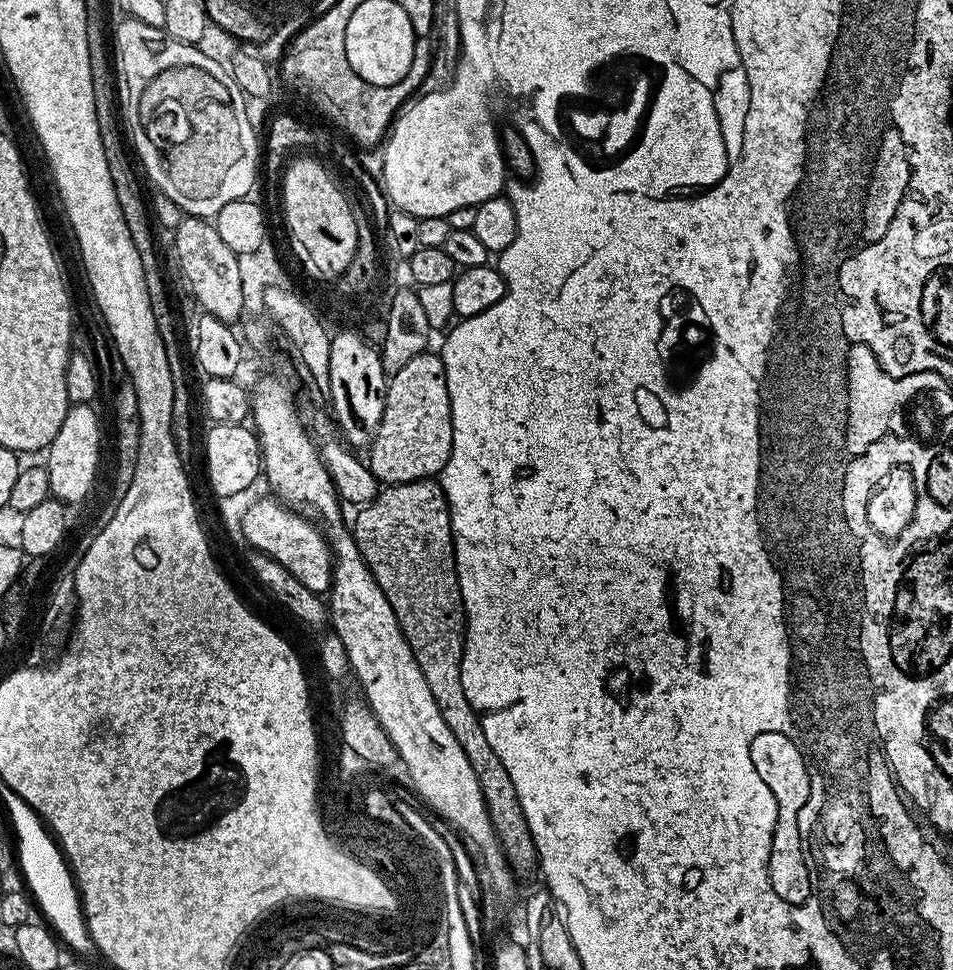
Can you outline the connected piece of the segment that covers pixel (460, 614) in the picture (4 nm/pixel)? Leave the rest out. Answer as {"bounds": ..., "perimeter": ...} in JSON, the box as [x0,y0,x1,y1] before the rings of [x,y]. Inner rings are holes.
{"bounds":[350,478,537,878],"perimeter":[[[432,478],[381,487],[377,496],[361,507],[358,520],[350,527],[350,531],[370,574],[374,574],[374,582],[378,582],[382,594],[386,594],[386,602],[390,602],[390,610],[394,610],[394,618],[398,618],[398,626],[418,662],[418,670],[422,670],[422,678],[426,678],[426,686],[430,686],[430,694],[434,694],[434,702],[438,702],[438,710],[442,710],[442,718],[446,718],[446,726],[450,726],[454,738],[458,738],[458,746],[466,750],[466,758],[470,758],[470,766],[474,766],[474,778],[478,778],[478,786],[482,790],[482,798],[486,802],[486,810],[490,814],[490,822],[504,852],[508,869],[516,878],[537,875],[536,843],[524,817],[522,802],[518,802],[518,790],[514,790],[514,782],[510,782],[506,766],[502,766],[498,754],[494,754],[490,742],[486,742],[486,730],[482,730],[480,713],[470,706],[466,690],[462,690],[466,621],[462,594],[458,586],[452,523],[444,487]]]}

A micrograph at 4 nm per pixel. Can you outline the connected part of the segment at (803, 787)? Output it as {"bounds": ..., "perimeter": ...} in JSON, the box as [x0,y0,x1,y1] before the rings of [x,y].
{"bounds":[768,756,813,905],"perimeter":[[[804,756],[800,760],[800,780],[798,784],[786,784],[786,792],[780,797],[780,817],[774,828],[774,836],[771,839],[770,862],[768,863],[768,877],[771,889],[782,901],[791,905],[807,905],[813,895],[812,880],[809,878],[809,870],[805,864],[805,848],[800,843],[800,819],[802,810],[809,801],[810,778],[813,769],[810,767],[809,757]]]}

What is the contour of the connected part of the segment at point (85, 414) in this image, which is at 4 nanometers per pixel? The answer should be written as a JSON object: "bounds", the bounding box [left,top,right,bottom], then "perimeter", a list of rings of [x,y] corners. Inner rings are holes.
{"bounds":[46,404,100,506],"perimeter":[[[92,404],[71,405],[58,434],[46,449],[50,493],[68,506],[86,499],[96,484],[96,471],[100,468],[100,420],[94,409]]]}

